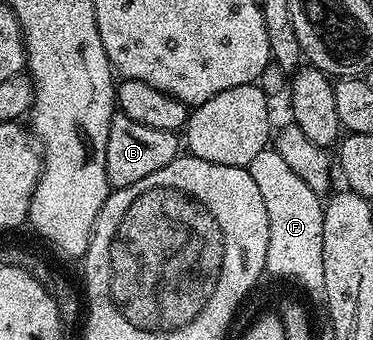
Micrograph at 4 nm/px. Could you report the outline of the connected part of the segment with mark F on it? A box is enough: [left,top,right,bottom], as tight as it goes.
[246,147,324,290]

